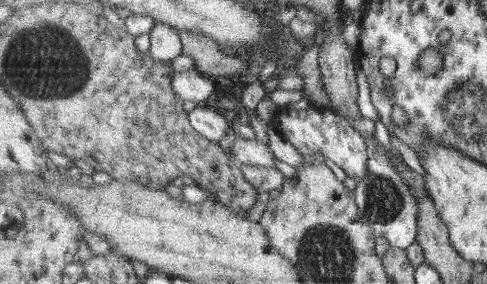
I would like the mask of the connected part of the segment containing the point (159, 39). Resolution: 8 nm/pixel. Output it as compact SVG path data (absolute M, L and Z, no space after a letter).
M156 23L149 34L149 53L153 59L169 63L183 53L179 30L166 23Z

